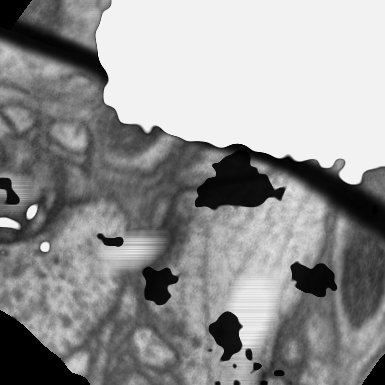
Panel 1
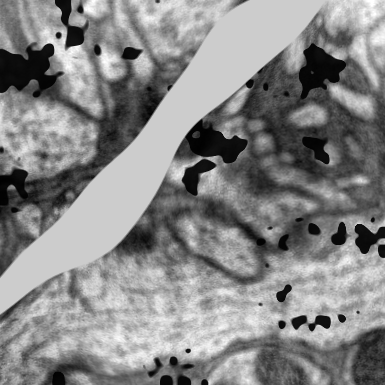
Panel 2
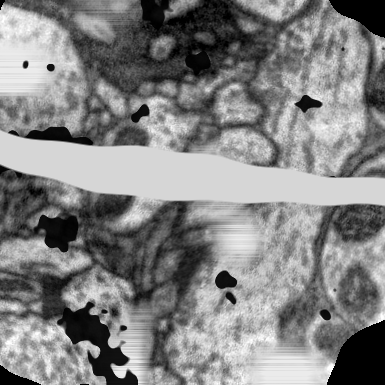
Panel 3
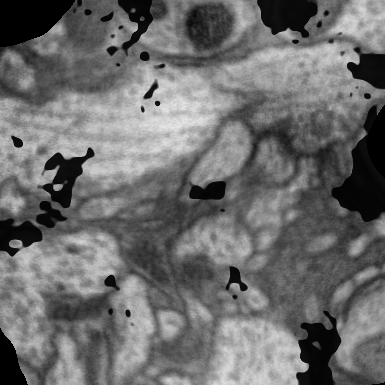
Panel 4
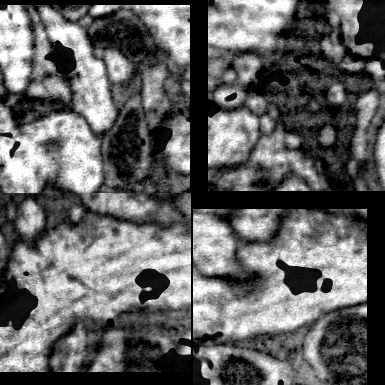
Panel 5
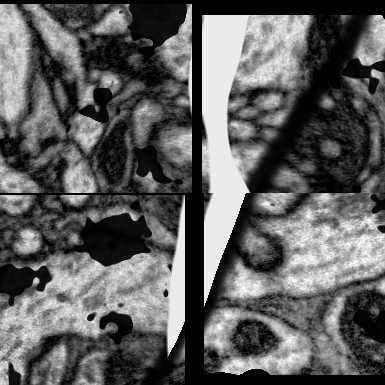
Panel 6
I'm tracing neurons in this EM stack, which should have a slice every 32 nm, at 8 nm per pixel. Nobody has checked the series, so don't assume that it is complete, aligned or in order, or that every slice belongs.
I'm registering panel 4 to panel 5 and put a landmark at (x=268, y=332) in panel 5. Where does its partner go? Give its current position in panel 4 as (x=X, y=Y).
(x=247, y=56)

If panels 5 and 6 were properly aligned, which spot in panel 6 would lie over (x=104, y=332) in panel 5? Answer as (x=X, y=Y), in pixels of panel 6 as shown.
(x=89, y=355)

